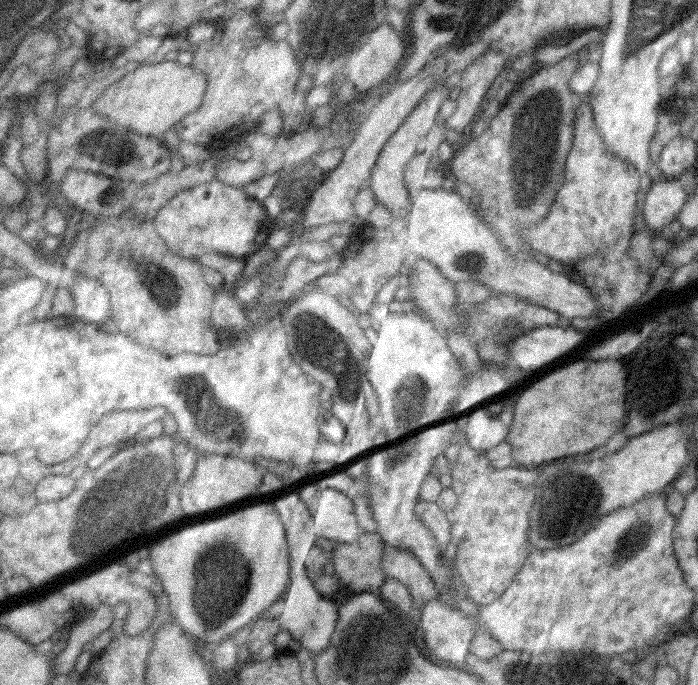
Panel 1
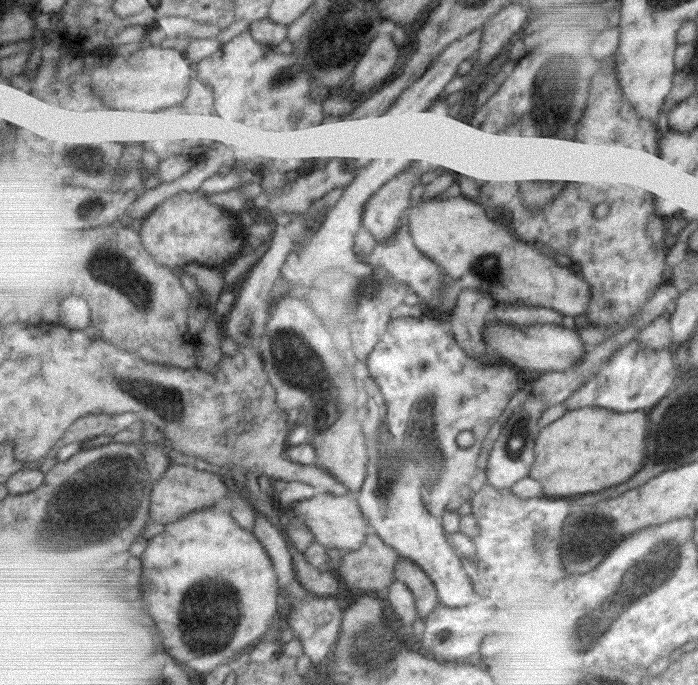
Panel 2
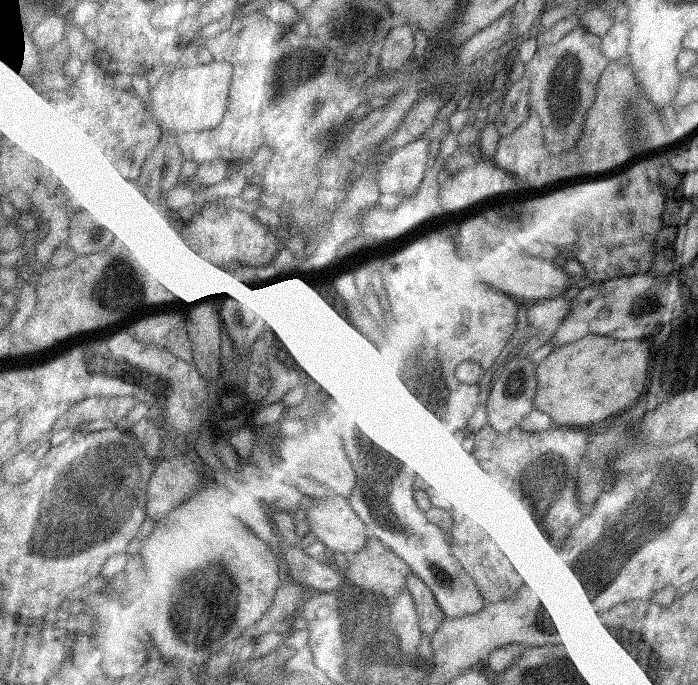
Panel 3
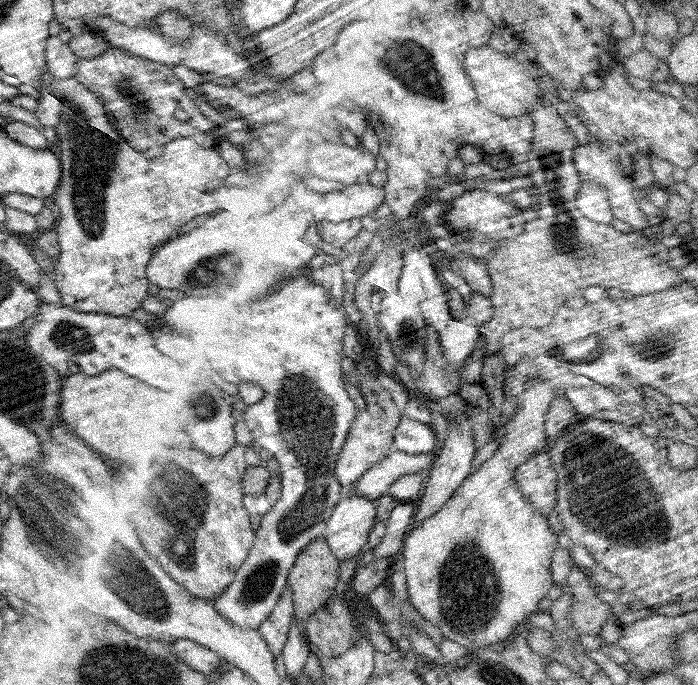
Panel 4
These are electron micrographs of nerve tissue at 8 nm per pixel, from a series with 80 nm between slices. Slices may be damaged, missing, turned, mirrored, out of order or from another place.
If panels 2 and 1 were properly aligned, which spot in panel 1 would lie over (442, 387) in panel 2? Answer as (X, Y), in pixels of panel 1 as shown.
(432, 380)

